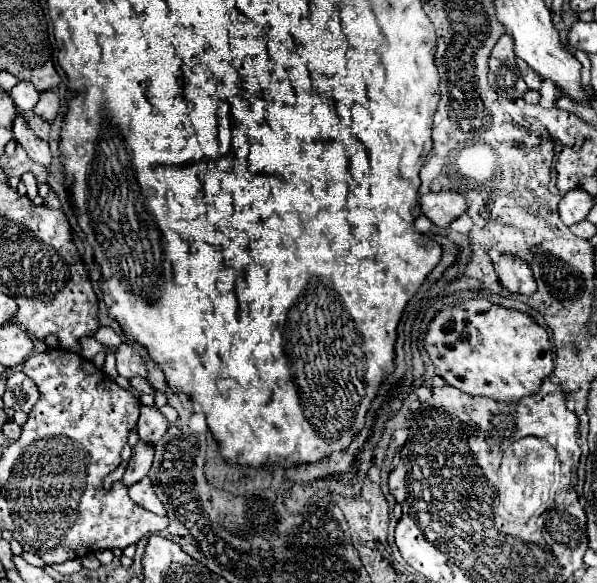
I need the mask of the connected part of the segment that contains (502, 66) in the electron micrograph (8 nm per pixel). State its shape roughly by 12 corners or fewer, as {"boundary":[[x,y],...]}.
{"boundary":[[504,34],[490,54],[492,90],[516,102],[528,92]]}

